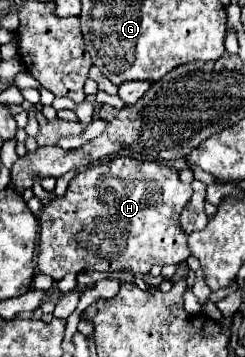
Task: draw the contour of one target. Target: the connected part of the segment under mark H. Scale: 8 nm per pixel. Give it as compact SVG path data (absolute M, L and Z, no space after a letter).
M114 157L114 159L106 159L98 165L92 165L92 167L86 167L82 169L70 183L68 187L68 193L64 197L56 197L50 205L44 207L42 215L40 215L40 253L38 253L38 267L44 275L50 275L52 279L62 279L66 273L74 271L84 271L84 269L90 269L90 271L116 271L116 269L122 269L122 267L132 267L140 273L148 273L152 269L152 265L178 265L178 263L184 263L188 257L190 257L190 249L188 249L188 235L182 231L180 227L180 213L184 209L184 205L190 201L192 197L192 187L190 185L184 185L180 179L178 179L178 169L172 167L172 165L166 165L166 163L152 163L152 161L136 161L136 159L130 159L130 157Z

